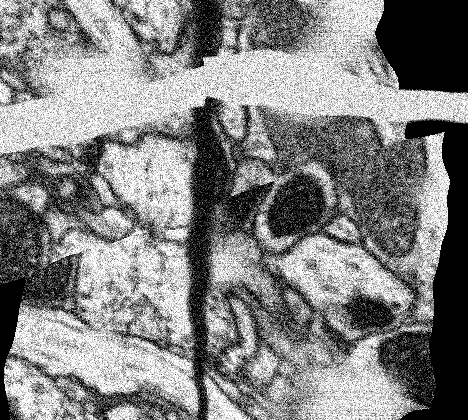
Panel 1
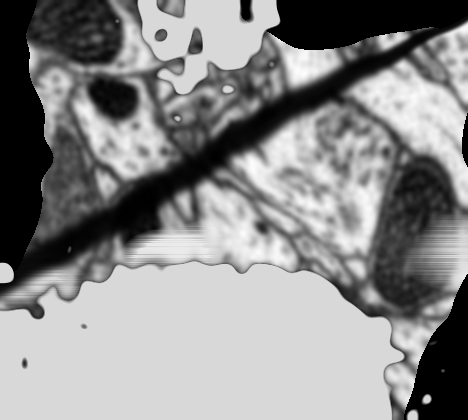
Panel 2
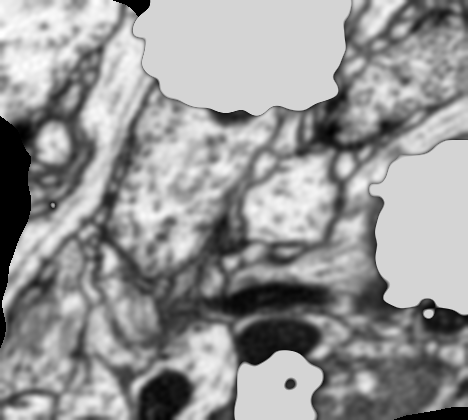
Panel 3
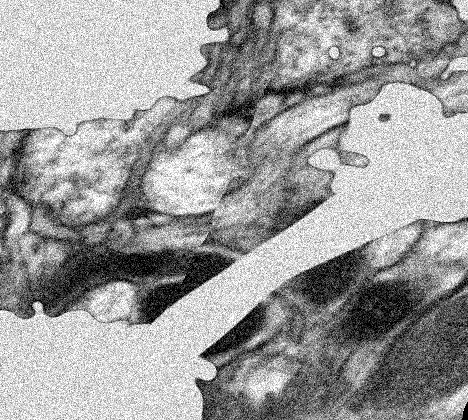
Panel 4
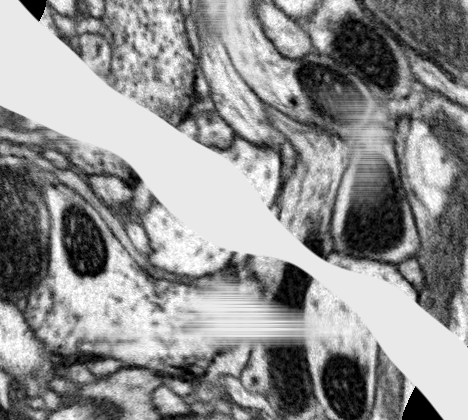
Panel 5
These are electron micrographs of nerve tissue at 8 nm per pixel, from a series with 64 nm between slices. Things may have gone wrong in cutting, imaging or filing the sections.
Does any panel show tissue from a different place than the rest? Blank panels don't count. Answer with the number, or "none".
none

